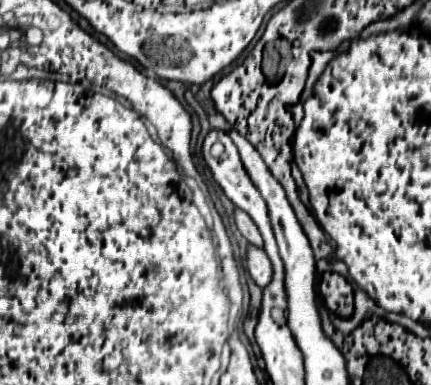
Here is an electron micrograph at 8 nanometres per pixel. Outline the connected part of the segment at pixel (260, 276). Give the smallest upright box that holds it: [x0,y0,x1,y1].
[248,246,272,288]

